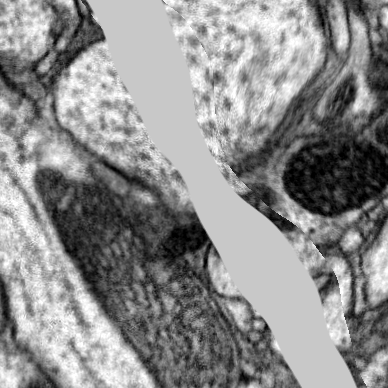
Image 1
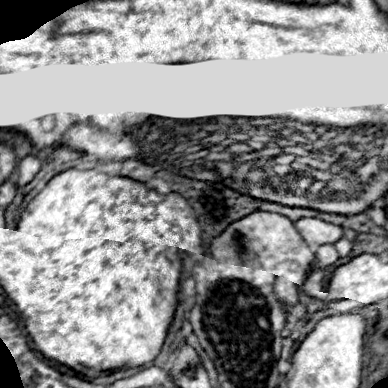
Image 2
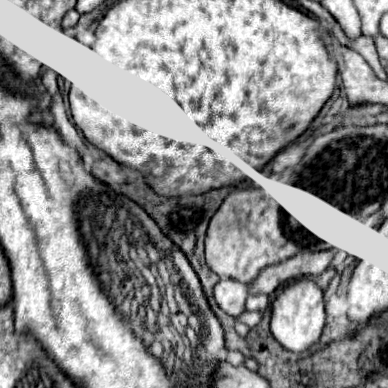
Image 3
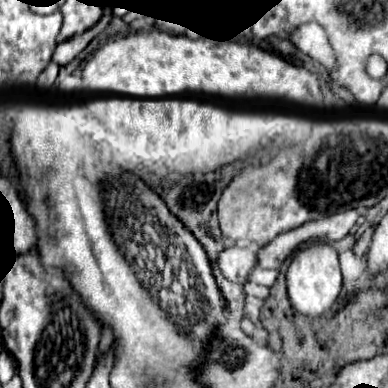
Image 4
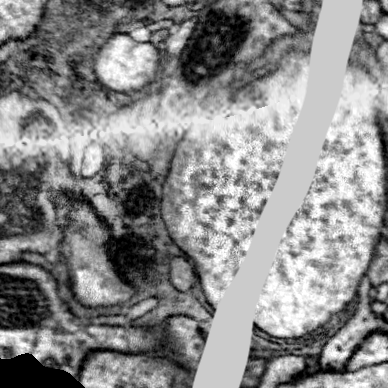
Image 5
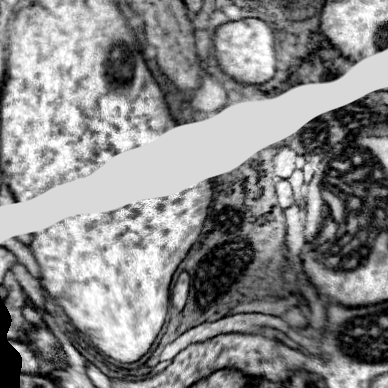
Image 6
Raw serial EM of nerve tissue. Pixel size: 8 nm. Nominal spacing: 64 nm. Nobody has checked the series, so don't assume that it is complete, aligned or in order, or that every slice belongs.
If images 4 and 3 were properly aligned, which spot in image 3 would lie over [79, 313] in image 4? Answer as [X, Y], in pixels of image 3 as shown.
[53, 360]

